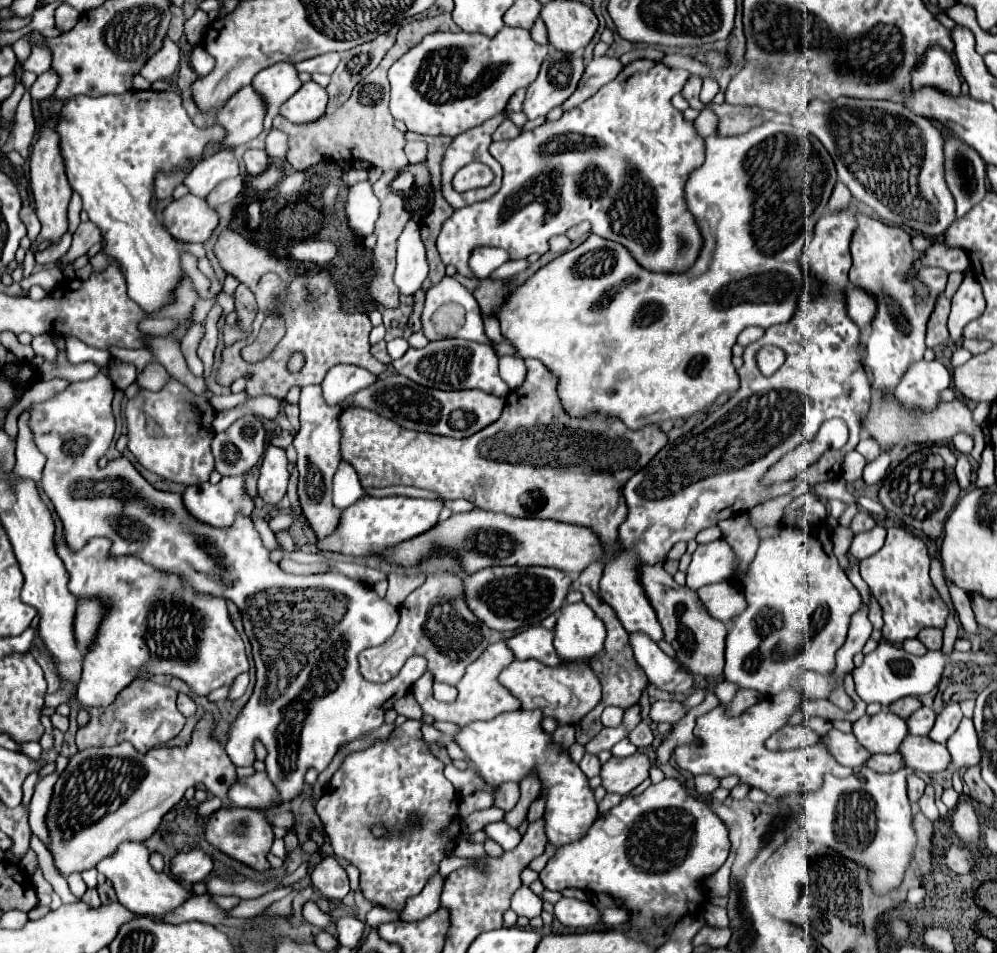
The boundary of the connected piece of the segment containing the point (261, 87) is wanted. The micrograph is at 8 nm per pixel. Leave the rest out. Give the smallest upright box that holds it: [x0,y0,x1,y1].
[252,63,302,131]

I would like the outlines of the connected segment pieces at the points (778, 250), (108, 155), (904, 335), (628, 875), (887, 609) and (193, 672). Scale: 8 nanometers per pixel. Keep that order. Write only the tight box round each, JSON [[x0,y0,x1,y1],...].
[[498,121,836,430],[56,91,222,313],[850,215,948,397],[540,779,728,927],[860,527,950,643],[56,537,250,707]]

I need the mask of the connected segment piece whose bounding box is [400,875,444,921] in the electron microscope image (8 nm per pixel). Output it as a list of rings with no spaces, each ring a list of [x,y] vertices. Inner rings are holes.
[[[436,875],[430,879],[430,885],[426,885],[416,897],[410,897],[406,901],[404,911],[400,913],[402,921],[420,921],[428,915],[432,915],[440,907],[440,893],[442,893],[444,877]]]

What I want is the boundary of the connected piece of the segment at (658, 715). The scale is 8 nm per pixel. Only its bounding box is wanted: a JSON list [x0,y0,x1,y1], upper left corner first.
[650,701,686,723]

